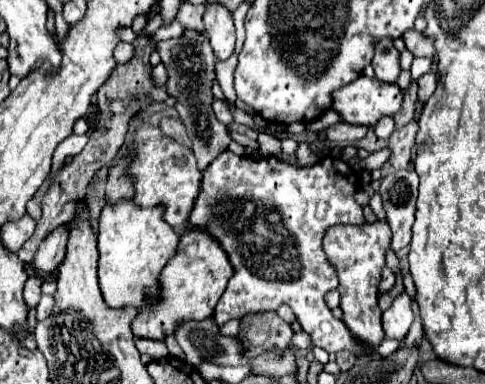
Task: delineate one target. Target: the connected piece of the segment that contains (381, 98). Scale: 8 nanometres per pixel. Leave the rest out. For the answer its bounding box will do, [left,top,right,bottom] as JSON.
[330,75,402,127]

